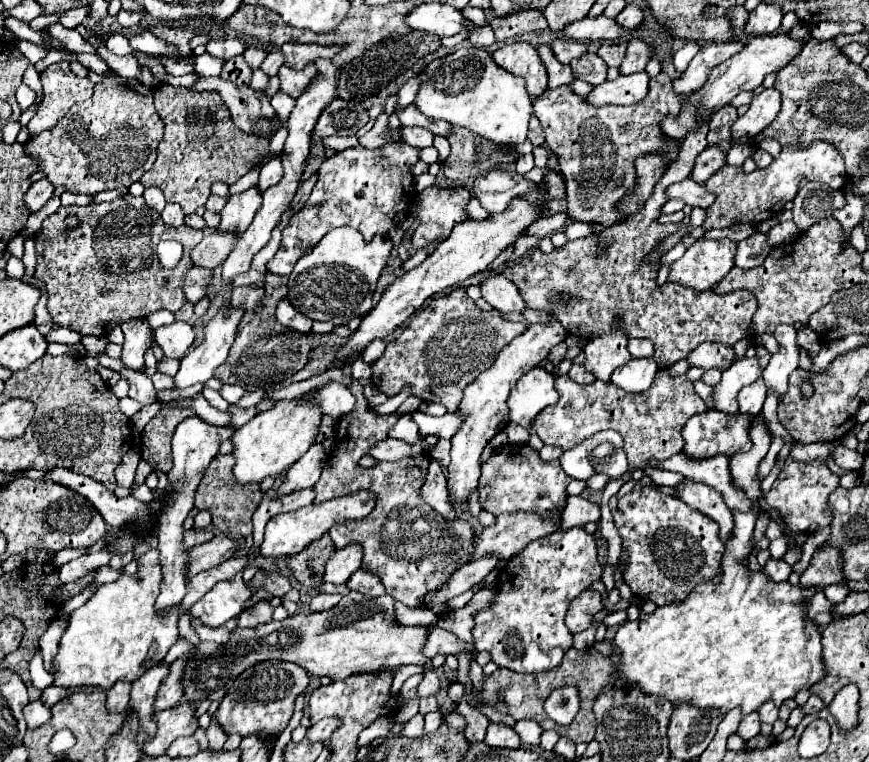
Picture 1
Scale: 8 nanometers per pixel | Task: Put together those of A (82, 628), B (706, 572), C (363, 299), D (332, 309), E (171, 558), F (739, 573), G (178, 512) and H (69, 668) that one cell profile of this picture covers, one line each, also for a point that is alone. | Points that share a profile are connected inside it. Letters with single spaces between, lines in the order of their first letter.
A H
B
C D
E G
F

